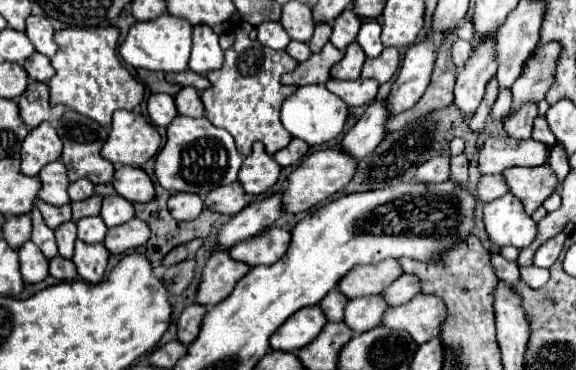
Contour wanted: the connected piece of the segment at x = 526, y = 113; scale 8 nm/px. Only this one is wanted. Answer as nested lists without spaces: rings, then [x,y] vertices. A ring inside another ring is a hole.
[[[528,102],[526,106],[522,106],[522,110],[518,110],[518,114],[508,114],[506,118],[502,118],[502,126],[506,128],[506,134],[512,138],[530,138],[532,132],[532,120],[538,116],[538,104]]]

